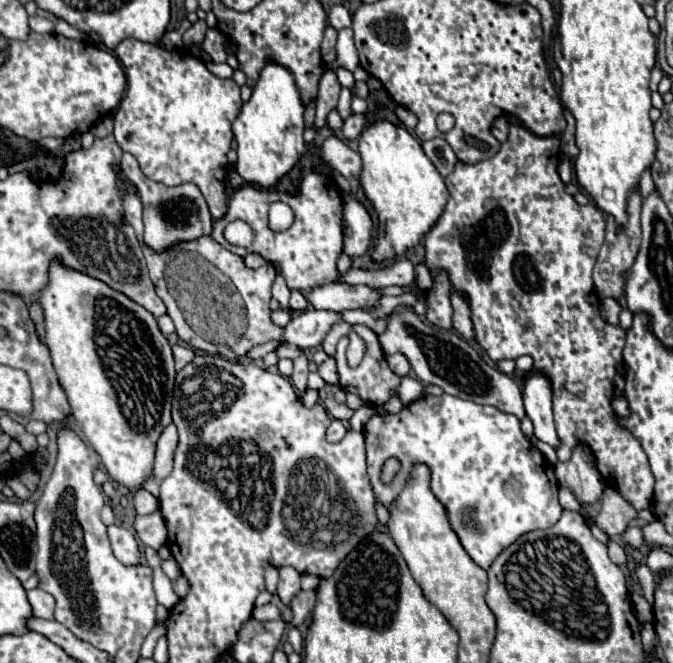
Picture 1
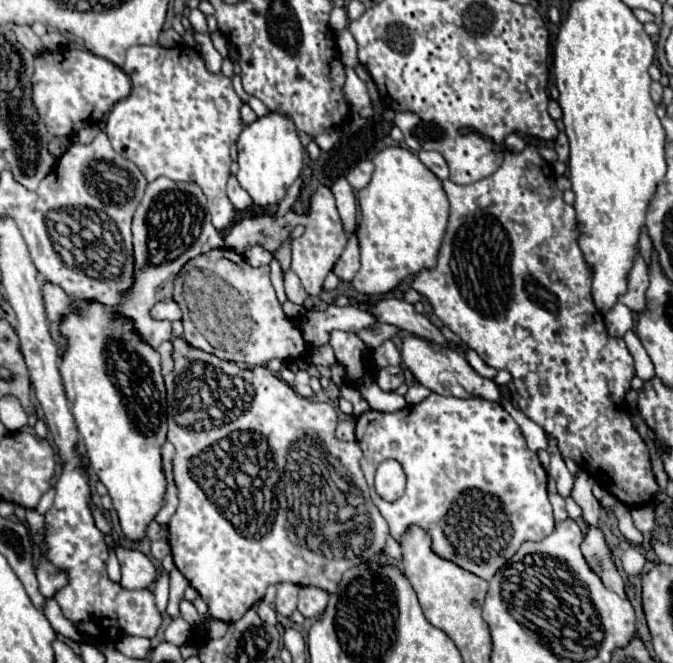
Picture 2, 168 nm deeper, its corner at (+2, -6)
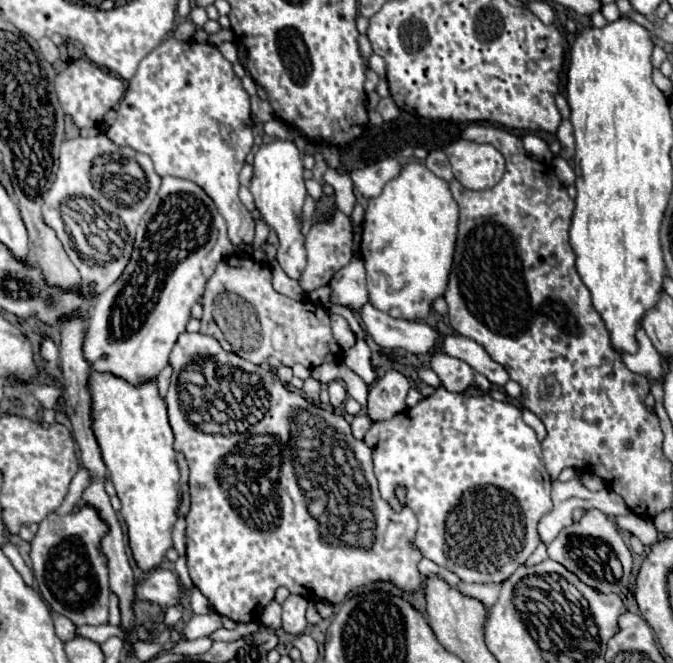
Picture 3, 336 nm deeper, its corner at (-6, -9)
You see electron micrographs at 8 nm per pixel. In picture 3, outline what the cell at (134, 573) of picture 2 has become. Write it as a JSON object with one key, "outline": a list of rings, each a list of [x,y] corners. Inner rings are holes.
{"outline":[[[157,568],[149,574],[145,574],[143,582],[135,588],[137,600],[151,600],[159,604],[161,608],[169,608],[181,602],[183,598],[183,586],[179,584],[179,578],[171,570]]]}

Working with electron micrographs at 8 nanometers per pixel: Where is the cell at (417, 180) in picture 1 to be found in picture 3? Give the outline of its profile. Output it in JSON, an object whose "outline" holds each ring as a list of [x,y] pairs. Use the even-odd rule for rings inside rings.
{"outline":[[[411,162],[403,168],[399,178],[391,180],[383,192],[369,200],[363,238],[361,238],[361,258],[367,270],[367,290],[369,302],[381,312],[403,318],[403,320],[423,320],[429,316],[435,298],[443,296],[453,264],[455,238],[457,238],[459,208],[451,196],[449,184],[435,176],[423,162]]]}

